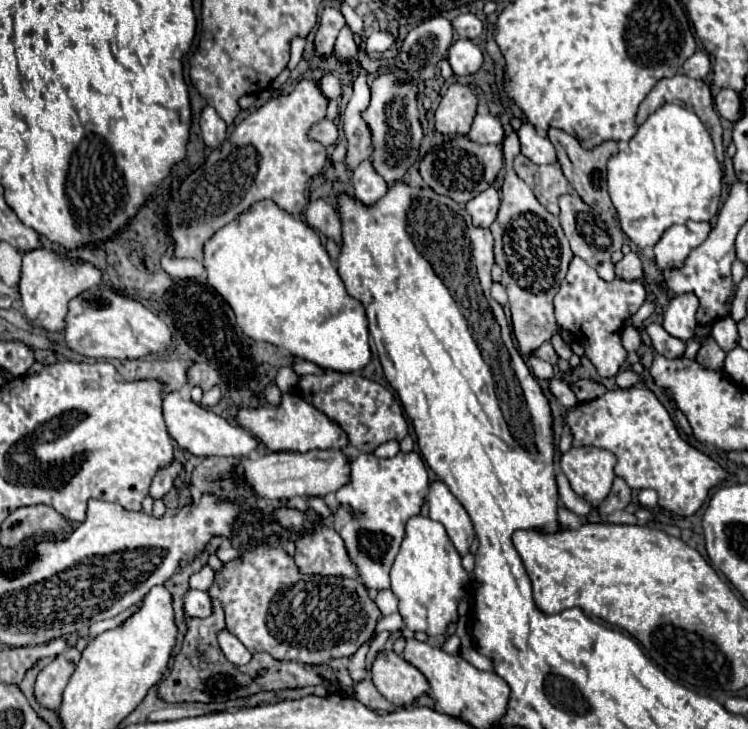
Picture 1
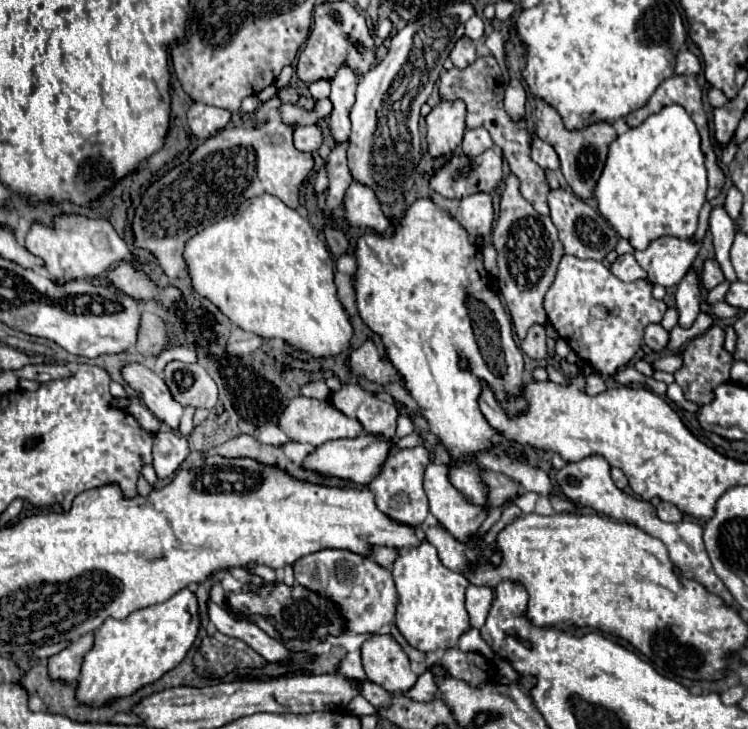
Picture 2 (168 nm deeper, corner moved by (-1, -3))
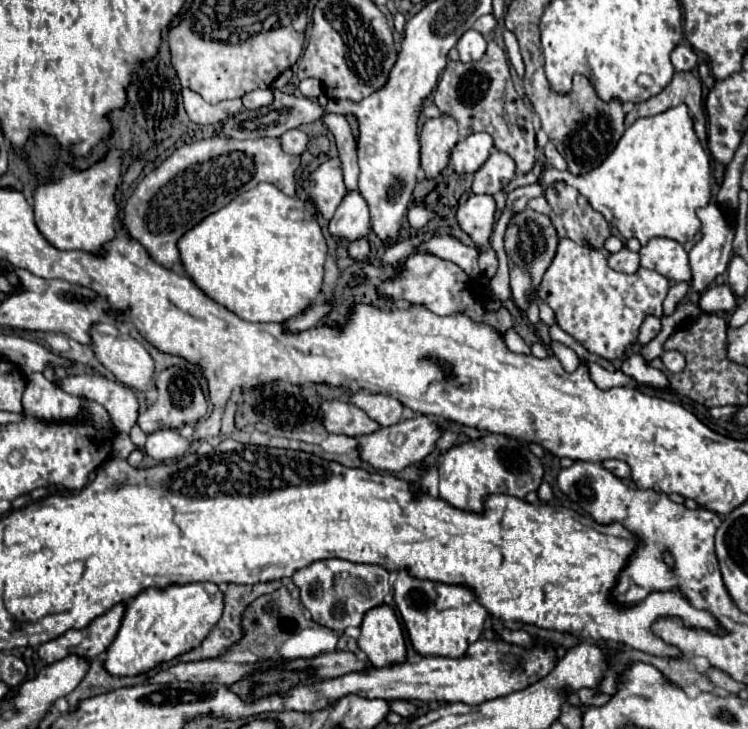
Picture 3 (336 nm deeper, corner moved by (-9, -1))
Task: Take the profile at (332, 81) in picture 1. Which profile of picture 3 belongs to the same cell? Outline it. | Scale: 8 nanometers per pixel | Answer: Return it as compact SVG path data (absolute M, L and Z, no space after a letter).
M303 79L303 81L299 81L299 93L301 93L303 97L317 99L319 95L323 95L321 81L319 81L319 79Z

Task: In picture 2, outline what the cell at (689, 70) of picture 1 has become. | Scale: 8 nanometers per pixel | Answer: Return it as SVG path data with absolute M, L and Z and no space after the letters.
M681 51L677 55L677 65L675 65L675 73L677 75L691 75L695 77L701 71L701 61L691 53L691 51Z

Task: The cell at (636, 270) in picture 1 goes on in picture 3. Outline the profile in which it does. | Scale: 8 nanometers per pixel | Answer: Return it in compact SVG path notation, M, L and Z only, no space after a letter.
M623 247L617 253L607 255L607 263L611 269L621 271L621 273L635 273L639 269L639 253L629 251L627 247Z

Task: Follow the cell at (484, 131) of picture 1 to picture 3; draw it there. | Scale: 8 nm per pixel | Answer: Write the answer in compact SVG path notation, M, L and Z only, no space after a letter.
M473 133L467 139L461 139L449 155L449 165L455 175L473 175L491 155L493 139L487 133Z

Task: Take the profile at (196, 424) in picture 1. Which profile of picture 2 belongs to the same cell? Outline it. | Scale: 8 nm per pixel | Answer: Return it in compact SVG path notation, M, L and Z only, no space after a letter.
M131 363L123 369L125 381L141 393L141 401L151 409L151 413L171 427L175 433L179 431L183 407L181 403L171 395L169 387L165 385L165 379L155 375L147 365L143 363Z

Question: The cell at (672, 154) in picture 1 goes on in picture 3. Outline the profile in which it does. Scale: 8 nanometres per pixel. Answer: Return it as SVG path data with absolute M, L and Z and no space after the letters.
M677 105L663 111L661 115L637 119L631 127L625 129L623 137L607 155L607 159L593 171L573 175L571 171L547 169L539 185L535 183L529 187L519 187L517 191L509 193L507 207L497 221L491 245L499 257L499 271L491 279L491 289L499 301L507 301L511 297L507 255L503 249L507 223L513 213L525 209L529 199L541 195L541 187L547 187L553 181L565 181L567 185L575 187L589 201L589 205L623 235L623 239L635 237L641 245L653 237L667 237L677 243L691 241L701 229L697 209L705 207L711 201L711 161L693 131L693 121L687 113L687 107Z

